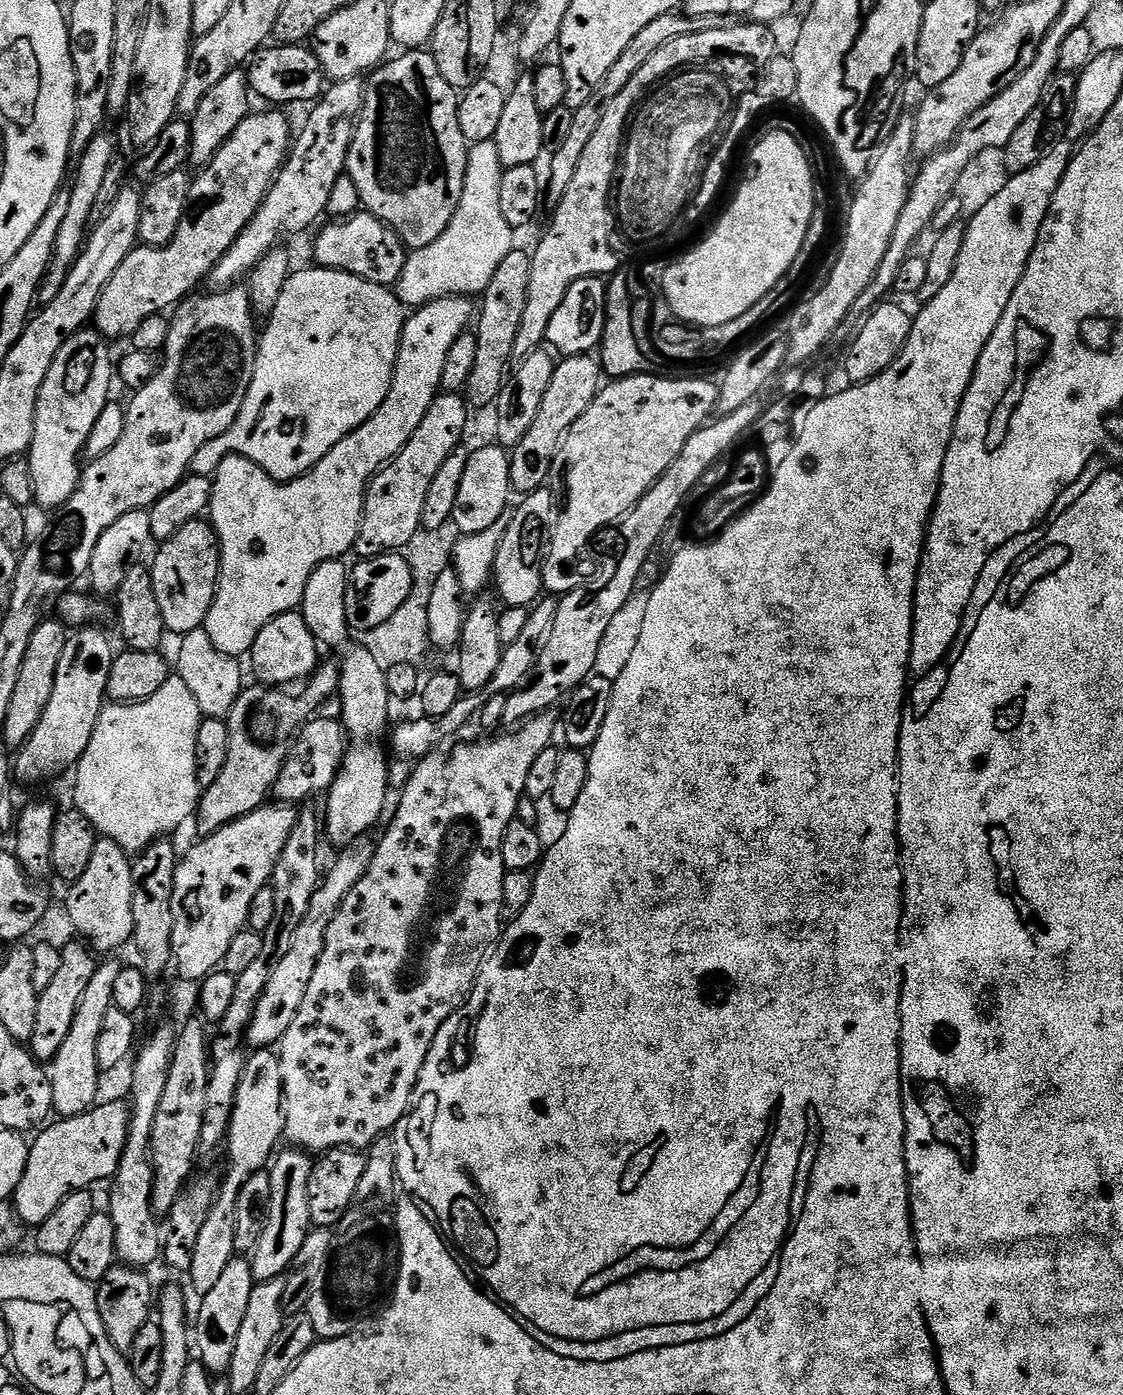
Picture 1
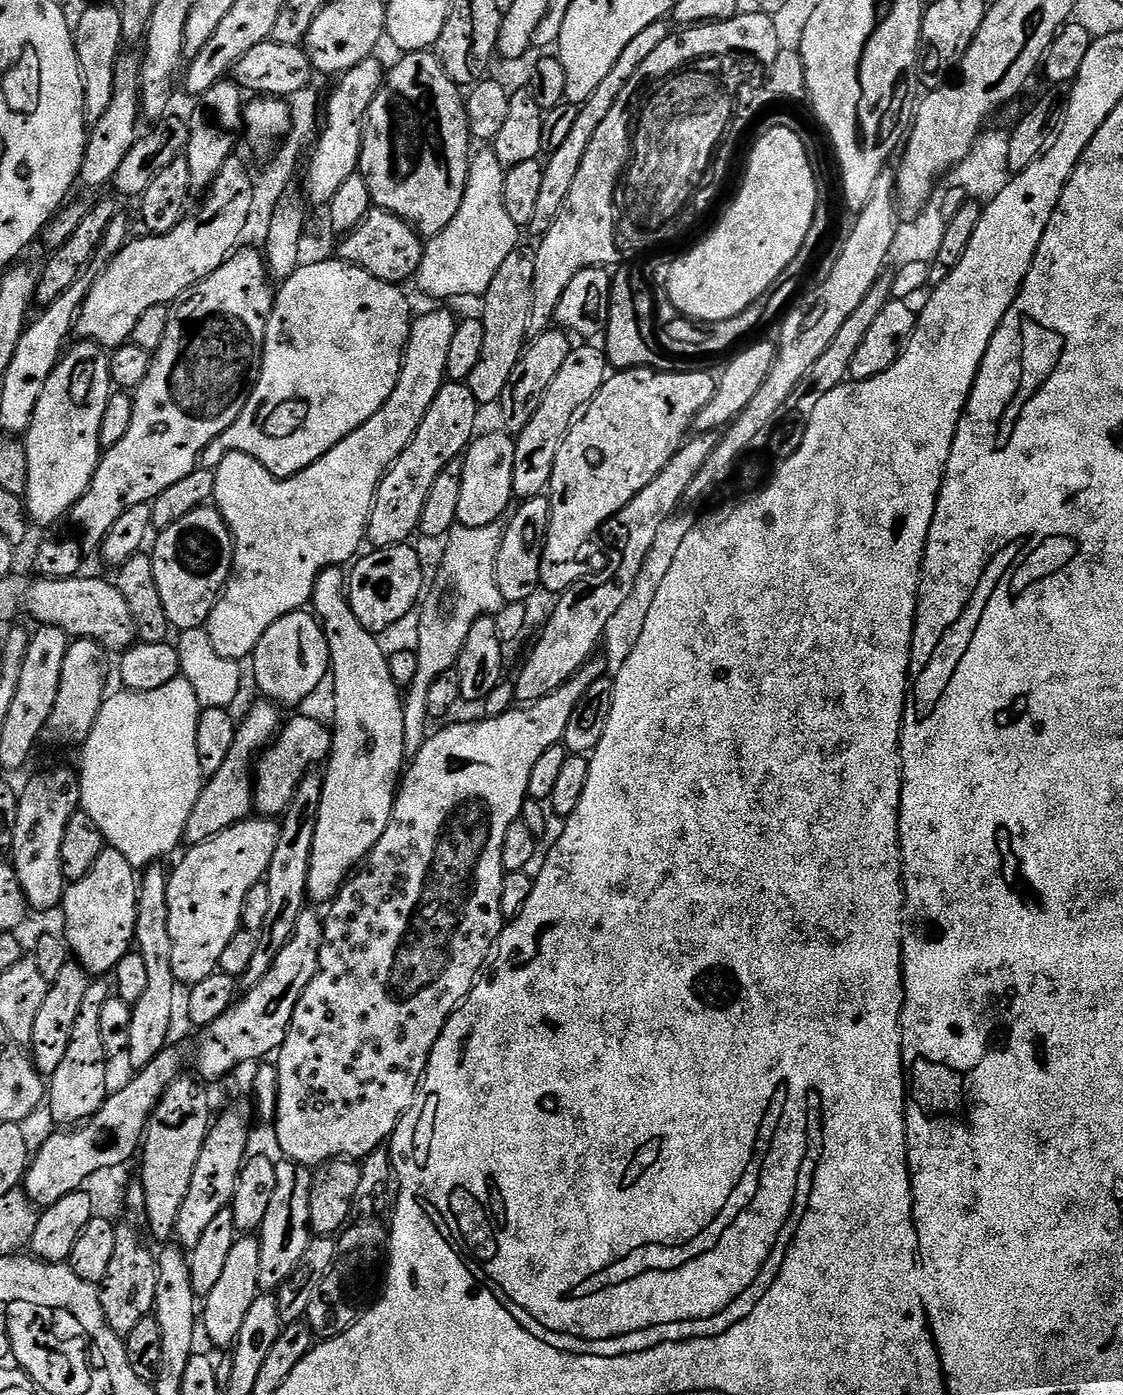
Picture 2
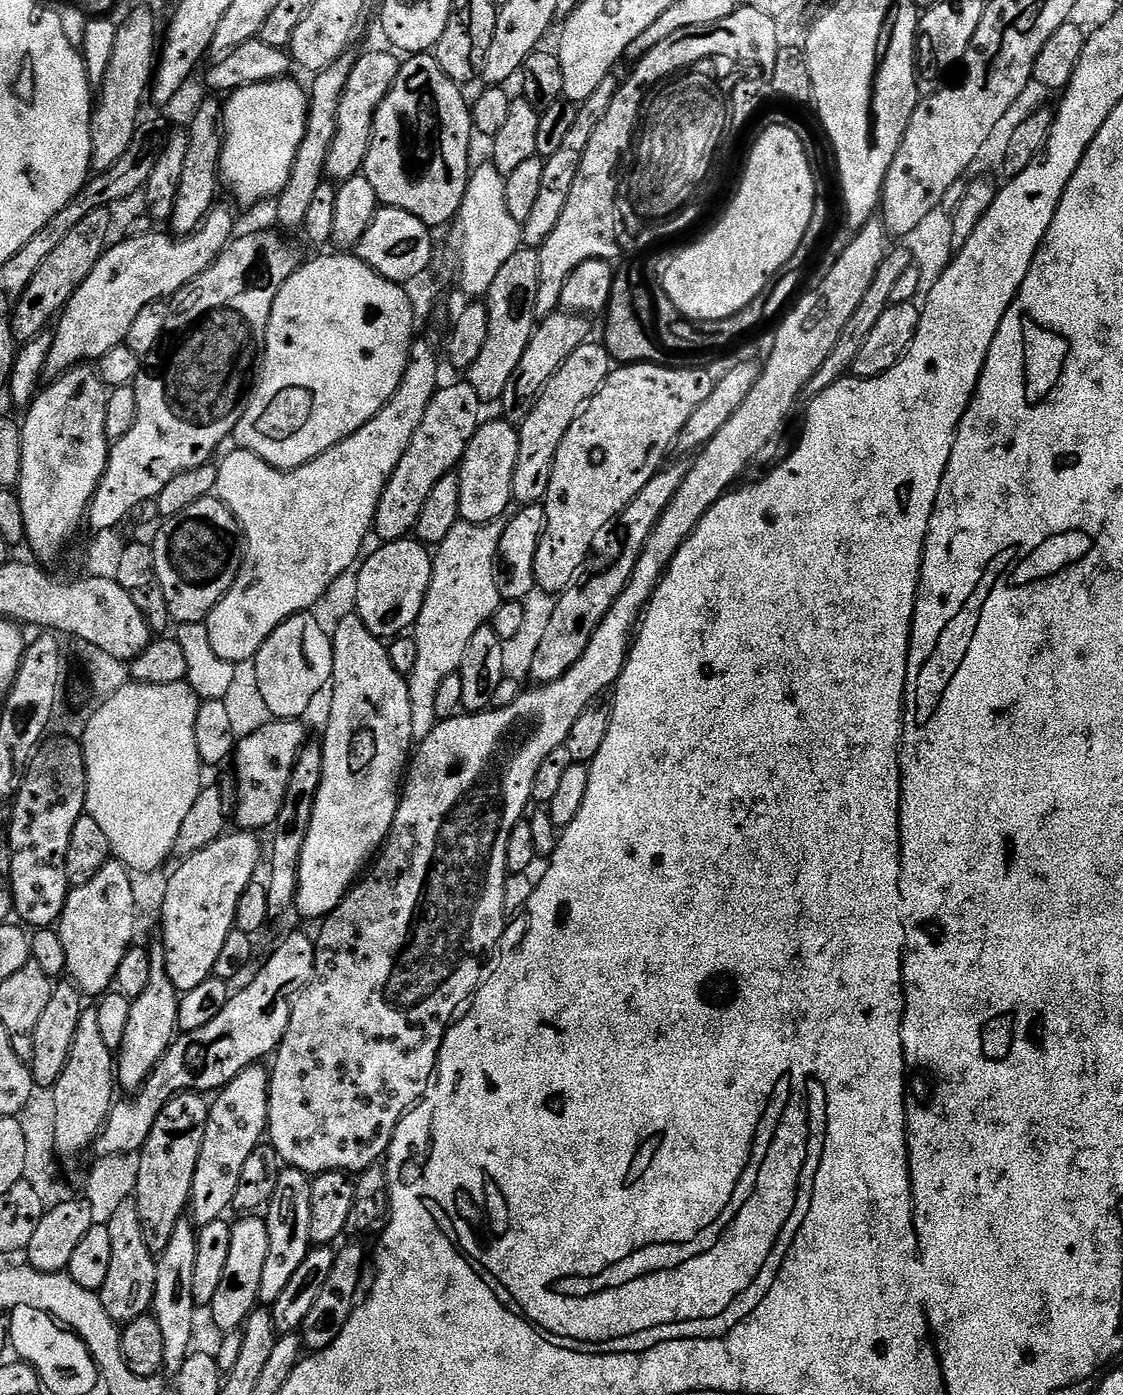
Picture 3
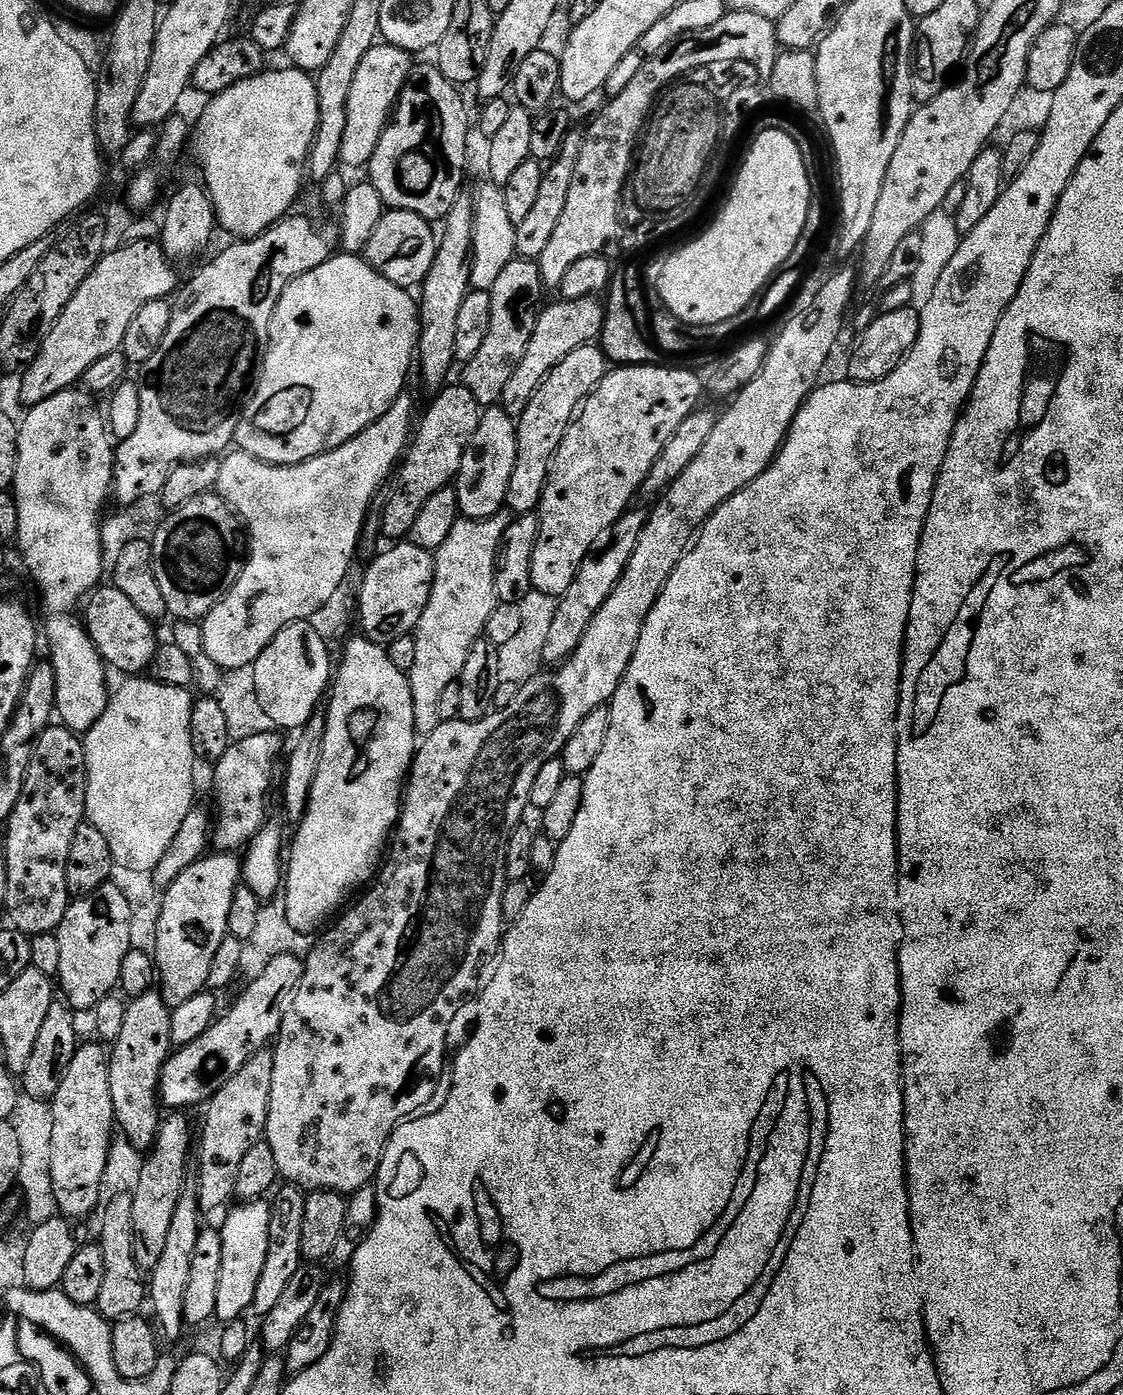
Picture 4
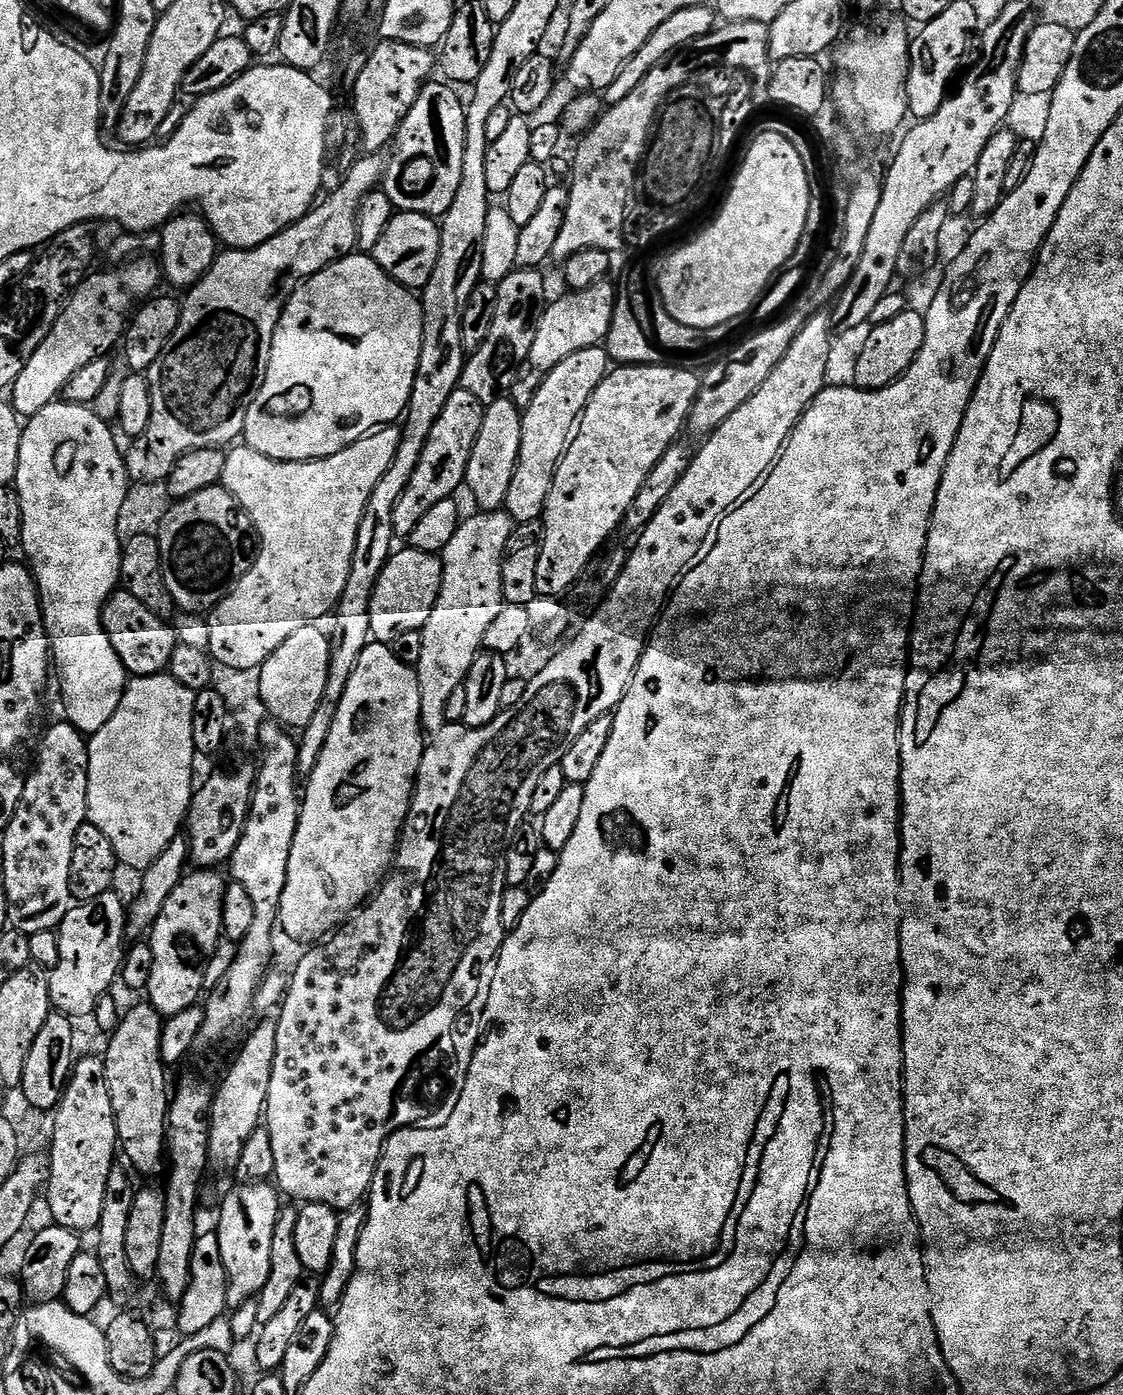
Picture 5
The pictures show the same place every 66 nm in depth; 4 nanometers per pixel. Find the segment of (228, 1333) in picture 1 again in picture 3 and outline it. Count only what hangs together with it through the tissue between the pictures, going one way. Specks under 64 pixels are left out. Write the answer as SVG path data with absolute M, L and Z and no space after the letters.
M248 1214L232 1224L230 1238L230 1258L226 1258L226 1270L222 1270L222 1282L210 1305L212 1320L221 1328L221 1333L235 1332L255 1312L262 1286L262 1265L266 1263L266 1250L269 1249L268 1225L263 1219Z

